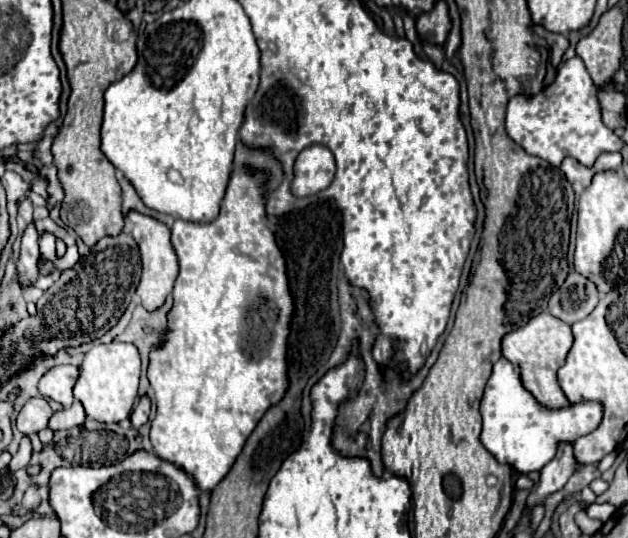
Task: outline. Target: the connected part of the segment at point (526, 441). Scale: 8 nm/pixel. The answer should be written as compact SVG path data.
M501 357L493 365L493 373L487 381L485 395L481 399L483 431L481 443L495 455L499 463L507 463L519 473L541 471L557 453L559 443L575 443L579 437L595 431L603 421L603 405L599 401L569 403L569 407L549 409L541 405L533 393L529 393L511 361Z

